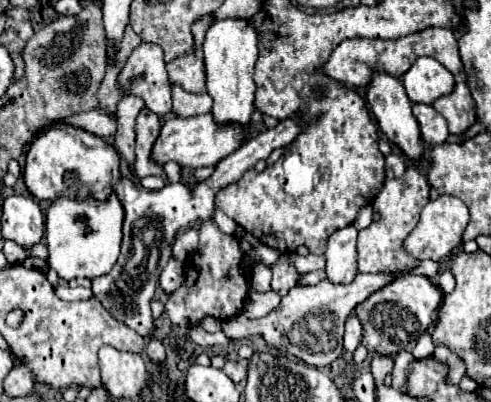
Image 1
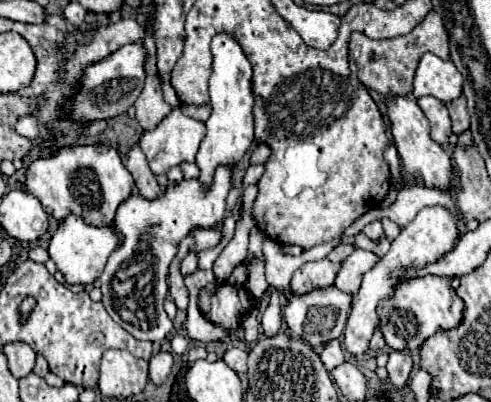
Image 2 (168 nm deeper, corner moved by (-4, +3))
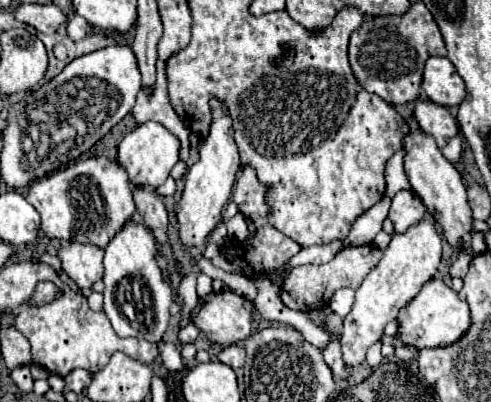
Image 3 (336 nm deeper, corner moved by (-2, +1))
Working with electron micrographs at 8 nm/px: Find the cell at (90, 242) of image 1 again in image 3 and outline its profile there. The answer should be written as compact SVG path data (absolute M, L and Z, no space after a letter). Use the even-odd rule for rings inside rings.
M70 242L68 246L60 248L58 258L62 260L62 270L78 284L78 288L90 288L94 282L102 280L104 250L92 244L78 244Z

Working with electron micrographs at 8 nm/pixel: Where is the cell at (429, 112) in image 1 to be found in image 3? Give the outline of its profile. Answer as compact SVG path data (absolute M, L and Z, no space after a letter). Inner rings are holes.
M418 100L414 108L414 118L420 124L420 130L436 140L436 144L442 148L450 138L458 134L456 118L440 104L434 104L430 100Z

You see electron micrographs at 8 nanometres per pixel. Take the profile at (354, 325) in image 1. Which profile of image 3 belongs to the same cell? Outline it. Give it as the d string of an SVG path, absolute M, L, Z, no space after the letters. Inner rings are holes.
M422 220L404 234L392 236L392 242L388 244L380 264L366 276L362 286L356 290L354 306L344 318L340 342L346 366L354 368L366 360L366 350L384 336L386 324L398 316L398 310L402 310L402 306L406 306L430 278L434 278L440 266L440 256L442 236L428 220Z

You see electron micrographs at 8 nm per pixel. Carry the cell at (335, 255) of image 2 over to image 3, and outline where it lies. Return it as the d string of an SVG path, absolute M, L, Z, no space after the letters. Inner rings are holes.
M384 196L378 204L374 204L368 212L364 212L352 226L346 244L352 246L360 246L360 244L370 244L374 240L374 236L382 230L382 222L388 216L388 208L390 208L390 198Z

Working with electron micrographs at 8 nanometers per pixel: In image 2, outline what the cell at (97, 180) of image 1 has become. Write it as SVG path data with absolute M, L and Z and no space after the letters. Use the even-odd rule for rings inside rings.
M62 146L54 154L34 160L26 170L26 190L36 196L42 208L58 222L70 212L82 216L92 226L106 226L114 222L116 208L132 192L132 174L120 160L112 146Z

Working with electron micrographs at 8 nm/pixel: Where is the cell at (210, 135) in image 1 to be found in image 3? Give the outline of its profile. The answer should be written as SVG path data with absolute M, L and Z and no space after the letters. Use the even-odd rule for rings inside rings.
M144 122L136 126L132 132L124 136L124 140L118 144L116 162L128 172L128 178L134 186L154 186L158 188L168 178L172 166L178 162L178 148L180 142L176 136L172 136L162 124L158 122Z

